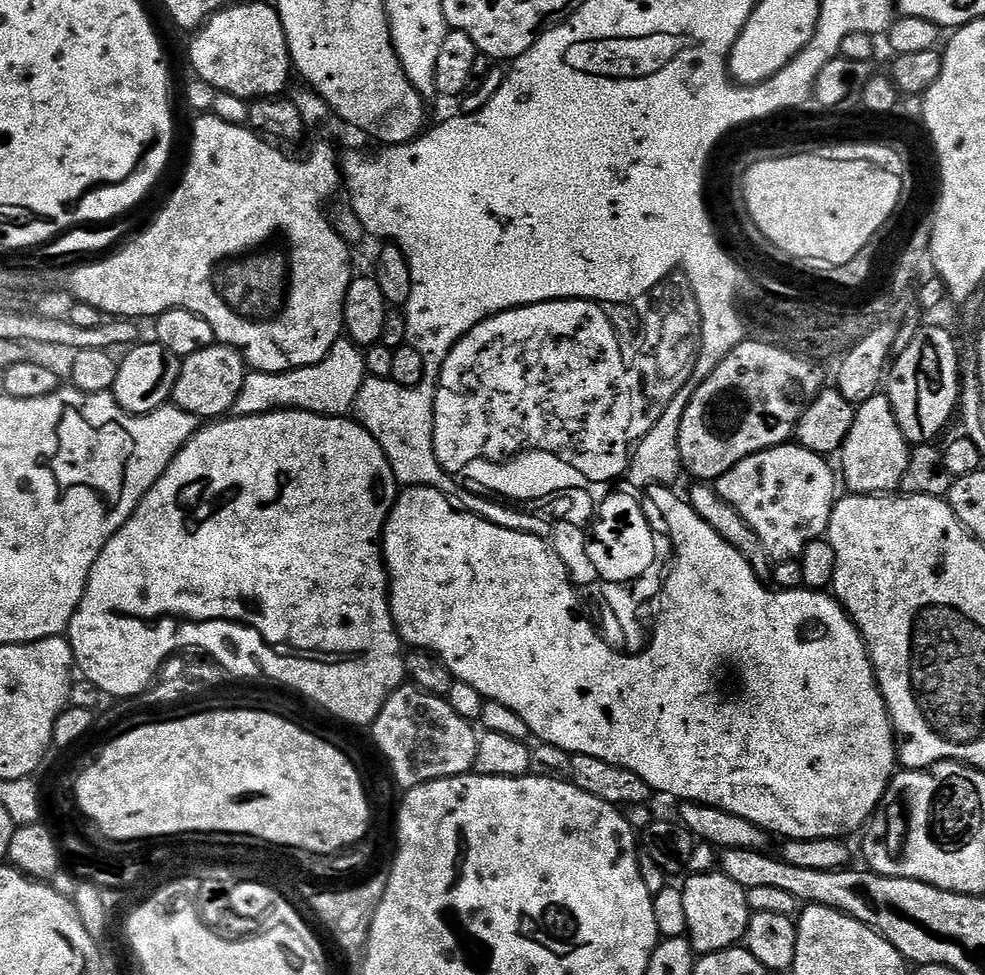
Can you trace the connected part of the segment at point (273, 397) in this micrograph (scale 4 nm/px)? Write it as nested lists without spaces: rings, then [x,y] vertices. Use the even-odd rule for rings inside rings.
[[[341,338],[334,342],[330,354],[314,366],[291,368],[289,372],[249,371],[244,377],[242,394],[238,394],[234,412],[237,416],[253,416],[296,408],[319,416],[347,417],[355,409],[358,390],[362,390],[365,383],[364,352],[351,340]]]

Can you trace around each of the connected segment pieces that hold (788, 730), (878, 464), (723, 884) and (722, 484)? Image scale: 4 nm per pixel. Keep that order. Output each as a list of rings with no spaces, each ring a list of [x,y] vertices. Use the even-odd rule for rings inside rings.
[[[626,468],[622,470],[618,476],[614,476],[612,480],[602,482],[600,492],[604,492],[604,498],[612,500],[626,494],[632,496],[636,504],[624,504],[626,512],[624,514],[612,514],[604,516],[602,520],[592,520],[592,524],[584,524],[580,530],[588,530],[584,536],[584,554],[586,560],[590,562],[590,566],[594,568],[594,578],[590,582],[580,584],[580,580],[576,578],[574,570],[570,568],[570,564],[561,561],[559,555],[556,555],[555,549],[548,541],[543,540],[540,536],[534,534],[526,534],[518,530],[506,530],[502,526],[494,526],[494,522],[484,520],[480,516],[476,516],[473,512],[461,510],[459,507],[453,505],[451,499],[443,496],[436,488],[404,488],[396,497],[396,504],[392,508],[388,520],[384,524],[384,534],[382,537],[382,551],[384,554],[384,567],[388,570],[388,591],[390,593],[390,603],[392,606],[392,621],[396,624],[396,631],[399,632],[401,641],[405,645],[411,646],[416,650],[427,650],[440,657],[440,661],[446,665],[453,674],[456,680],[466,682],[466,686],[474,686],[474,690],[478,690],[478,694],[482,694],[485,701],[493,700],[494,702],[502,702],[502,706],[506,706],[510,710],[514,710],[514,714],[518,714],[518,718],[522,718],[522,722],[526,722],[529,733],[539,743],[549,744],[550,746],[558,746],[562,750],[573,753],[577,756],[589,756],[590,758],[602,758],[602,762],[610,762],[614,766],[622,766],[622,770],[634,770],[634,774],[638,774],[638,778],[642,778],[642,782],[646,782],[652,787],[653,793],[660,794],[665,792],[668,796],[677,796],[677,801],[692,801],[698,804],[708,804],[711,807],[721,808],[723,811],[733,812],[739,818],[748,819],[750,823],[756,824],[758,827],[765,830],[769,834],[777,832],[780,838],[787,838],[789,840],[809,840],[810,838],[834,838],[835,840],[841,838],[848,838],[851,832],[859,833],[861,829],[867,825],[868,821],[872,819],[877,808],[880,807],[880,799],[884,797],[884,791],[887,790],[888,784],[892,781],[892,777],[898,771],[898,737],[892,731],[892,719],[888,716],[888,708],[884,704],[884,699],[880,693],[880,687],[876,681],[876,672],[872,668],[872,660],[868,656],[868,647],[864,645],[862,634],[856,628],[854,623],[848,616],[848,611],[840,605],[840,601],[836,599],[835,595],[829,594],[824,590],[813,590],[810,588],[799,588],[798,590],[790,590],[789,592],[777,590],[775,587],[763,584],[759,580],[757,569],[752,568],[746,562],[746,558],[742,558],[742,554],[738,554],[738,550],[734,550],[734,546],[730,546],[730,542],[726,542],[716,533],[716,531],[706,522],[702,522],[702,518],[698,518],[698,514],[688,505],[687,499],[683,495],[680,496],[667,484],[659,484],[657,481],[644,482],[638,476],[638,473],[633,468]],[[612,606],[630,606],[628,618],[632,618],[632,624],[638,630],[638,640],[644,636],[650,638],[650,654],[647,660],[639,660],[639,658],[622,658],[622,646],[616,638],[618,634],[618,626],[614,622],[618,622],[624,628],[622,620],[618,620],[616,616],[612,616]]]
[[[877,394],[862,402],[854,414],[850,434],[846,434],[846,442],[838,453],[838,472],[843,487],[845,484],[848,487],[845,489],[857,496],[895,493],[902,482],[902,474],[906,474],[909,451],[909,442],[898,426],[898,418],[894,418],[894,410],[887,395]]]
[[[719,871],[707,872],[705,876],[689,875],[683,881],[682,891],[686,902],[687,939],[692,942],[692,950],[697,954],[727,950],[739,945],[748,928],[750,909],[748,893],[731,878]]]
[[[785,442],[742,458],[715,481],[718,495],[762,538],[773,561],[803,556],[810,542],[827,533],[830,514],[838,499],[838,476],[827,459],[795,442]],[[833,472],[833,473],[832,473]]]

